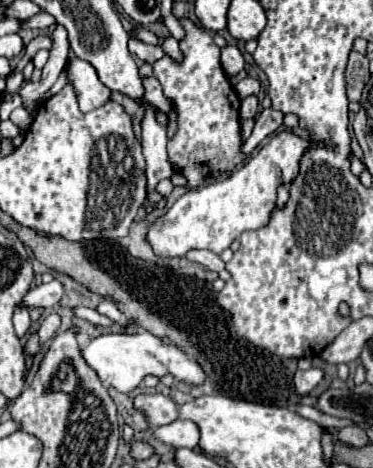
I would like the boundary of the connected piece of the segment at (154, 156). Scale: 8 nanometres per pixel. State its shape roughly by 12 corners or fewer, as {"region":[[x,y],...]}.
{"region":[[145,107],[141,147],[147,159],[147,189],[173,169],[167,161],[167,125],[157,107]]}

